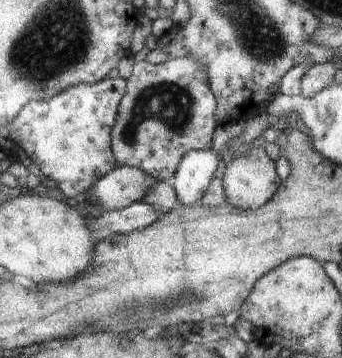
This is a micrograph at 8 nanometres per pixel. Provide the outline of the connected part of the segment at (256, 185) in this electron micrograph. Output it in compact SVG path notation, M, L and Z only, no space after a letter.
M250 144L244 156L226 163L221 182L226 201L240 210L255 210L274 195L281 180L278 179L274 162L268 158L264 147Z

